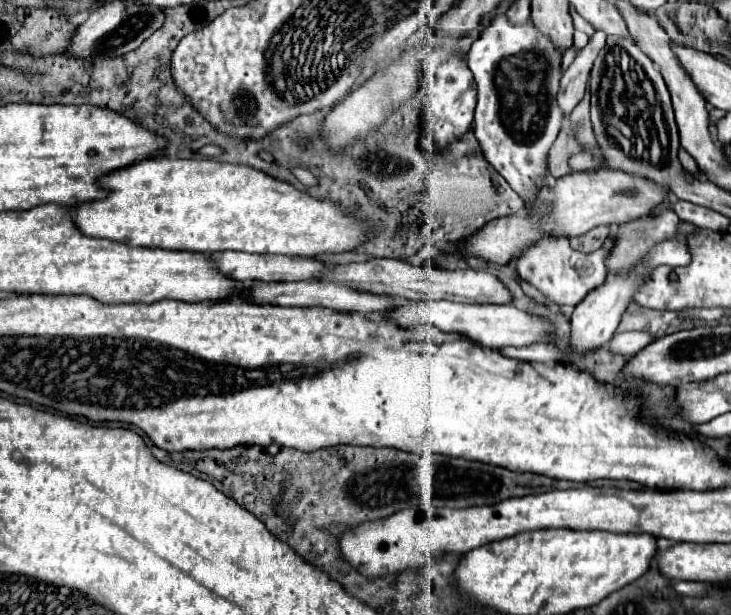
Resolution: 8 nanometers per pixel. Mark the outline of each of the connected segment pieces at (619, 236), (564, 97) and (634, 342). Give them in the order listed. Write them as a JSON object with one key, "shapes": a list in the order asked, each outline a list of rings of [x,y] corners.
{"shapes":[[[[662,209],[656,211],[654,215],[656,215],[654,219],[646,215],[636,221],[612,227],[612,231],[616,233],[616,247],[608,257],[608,269],[612,271],[630,269],[630,265],[636,265],[654,243],[676,235],[680,219],[674,211]]],[[[596,31],[590,37],[588,45],[578,51],[574,63],[564,71],[564,77],[560,81],[560,91],[558,91],[558,105],[564,111],[564,115],[570,115],[572,109],[582,101],[586,93],[590,69],[604,45],[606,45],[606,35]]],[[[626,331],[626,333],[618,333],[618,335],[612,337],[610,349],[616,351],[616,353],[622,353],[622,355],[636,355],[646,345],[650,345],[652,339],[656,339],[656,337],[650,337],[650,333]]]]}

